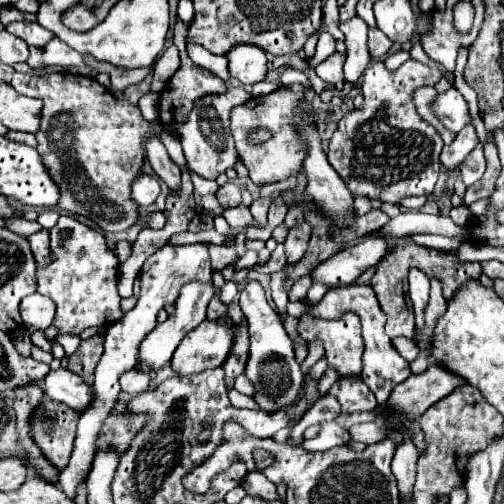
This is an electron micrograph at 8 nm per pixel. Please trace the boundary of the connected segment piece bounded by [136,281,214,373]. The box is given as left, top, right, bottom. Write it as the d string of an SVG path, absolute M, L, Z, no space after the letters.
M202 281L186 283L180 289L180 295L174 303L174 313L164 323L156 325L156 329L150 333L150 337L144 337L144 341L140 345L140 353L138 353L142 363L136 367L142 369L144 373L150 373L150 371L158 371L164 363L168 363L176 351L176 345L184 339L184 335L206 319L206 307L212 297L214 297L214 287L210 283L202 283Z

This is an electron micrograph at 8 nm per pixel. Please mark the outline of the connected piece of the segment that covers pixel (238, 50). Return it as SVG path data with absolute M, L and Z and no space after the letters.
M236 45L226 57L230 75L242 85L254 85L266 79L268 61L262 49L254 49L254 45Z

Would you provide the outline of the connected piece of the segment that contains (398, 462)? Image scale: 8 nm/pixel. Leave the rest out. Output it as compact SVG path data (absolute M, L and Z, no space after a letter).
M400 445L396 449L392 461L392 473L398 481L398 491L402 501L412 499L412 487L416 481L416 461L418 461L418 453L414 453L414 445Z

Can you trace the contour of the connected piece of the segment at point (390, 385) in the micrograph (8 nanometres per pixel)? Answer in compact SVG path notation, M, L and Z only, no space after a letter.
M350 285L350 287L338 287L338 289L332 289L324 295L324 299L310 309L312 313L316 313L316 317L322 317L322 319L334 319L346 311L354 311L360 321L362 321L362 337L366 341L366 353L364 353L364 371L362 371L362 379L364 383L368 385L368 389L376 395L378 399L378 409L384 417L390 417L390 411L388 411L388 397L392 393L392 389L402 383L404 379L408 379L412 375L410 367L408 367L408 361L394 349L390 337L386 335L384 331L384 325L386 325L386 315L384 311L380 309L378 305L378 299L372 291L372 287L364 287L364 285Z

